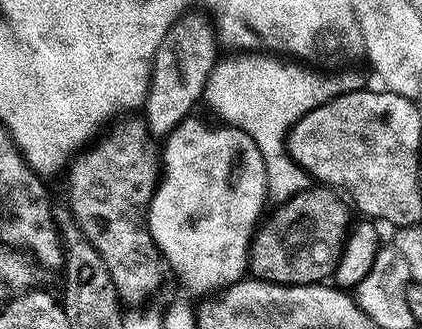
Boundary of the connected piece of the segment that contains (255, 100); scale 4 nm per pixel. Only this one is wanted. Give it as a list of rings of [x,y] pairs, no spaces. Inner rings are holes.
[[[242,51],[237,55],[230,55],[230,58],[219,60],[218,64],[215,65],[214,70],[210,73],[210,78],[206,84],[206,91],[204,94],[205,104],[210,104],[210,109],[215,113],[217,120],[219,122],[225,123],[227,125],[232,125],[234,128],[244,131],[248,136],[254,140],[256,147],[260,147],[260,155],[264,155],[264,167],[266,168],[266,174],[268,175],[268,187],[270,188],[269,196],[271,198],[275,197],[275,202],[281,203],[284,201],[289,201],[290,198],[297,195],[297,193],[302,193],[308,187],[308,175],[301,169],[301,167],[291,159],[288,152],[288,134],[297,121],[301,120],[304,115],[308,115],[308,111],[312,111],[316,107],[320,107],[324,103],[328,103],[332,98],[338,96],[339,93],[350,93],[353,89],[363,88],[364,81],[358,73],[350,73],[354,71],[342,71],[339,77],[325,77],[322,73],[313,73],[313,68],[307,67],[302,63],[287,63],[281,56],[271,55],[265,51]]]

